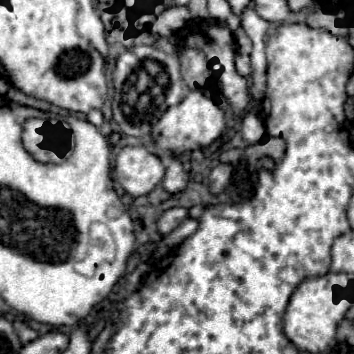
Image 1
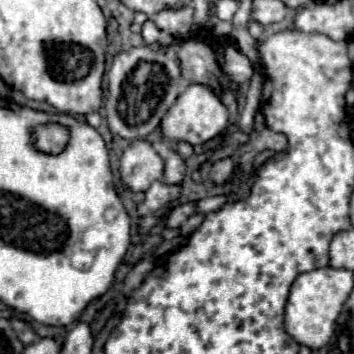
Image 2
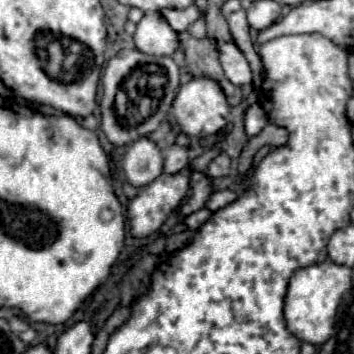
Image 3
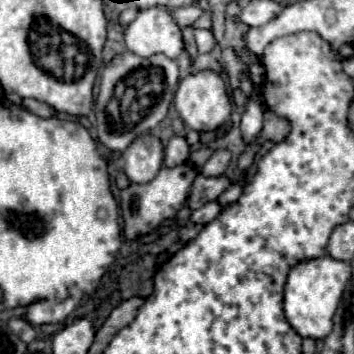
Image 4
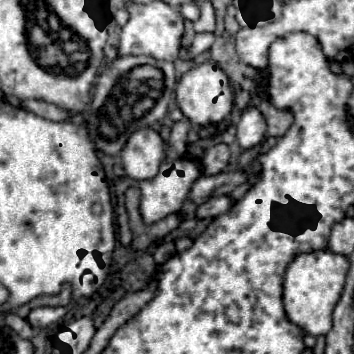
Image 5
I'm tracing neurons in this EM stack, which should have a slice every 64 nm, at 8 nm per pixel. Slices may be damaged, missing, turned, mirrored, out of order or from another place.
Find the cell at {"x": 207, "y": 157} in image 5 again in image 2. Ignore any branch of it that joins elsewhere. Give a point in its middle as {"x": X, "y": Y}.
{"x": 221, "y": 172}

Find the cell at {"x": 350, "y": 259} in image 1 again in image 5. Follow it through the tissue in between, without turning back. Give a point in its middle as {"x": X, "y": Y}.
{"x": 345, "y": 235}

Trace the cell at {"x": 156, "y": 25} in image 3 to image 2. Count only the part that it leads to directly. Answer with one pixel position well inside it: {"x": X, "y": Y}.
{"x": 151, "y": 34}

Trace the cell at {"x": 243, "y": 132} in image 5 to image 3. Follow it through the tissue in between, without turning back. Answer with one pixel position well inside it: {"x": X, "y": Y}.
{"x": 255, "y": 121}

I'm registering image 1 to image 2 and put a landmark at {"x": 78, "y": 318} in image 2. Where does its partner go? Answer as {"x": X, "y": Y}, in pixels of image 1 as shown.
{"x": 78, "y": 318}

